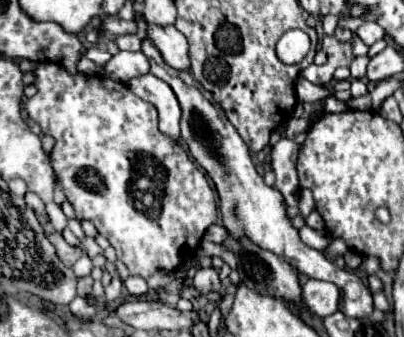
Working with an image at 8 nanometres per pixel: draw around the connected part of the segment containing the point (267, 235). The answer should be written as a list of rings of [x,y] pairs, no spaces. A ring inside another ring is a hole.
[[[143,40],[143,54],[151,62],[151,72],[167,82],[183,110],[181,116],[181,138],[189,146],[191,156],[205,168],[205,172],[215,182],[219,202],[221,202],[221,216],[223,226],[229,234],[229,238],[239,240],[247,236],[253,244],[257,244],[263,250],[269,250],[277,254],[283,262],[293,266],[297,272],[315,278],[315,280],[327,280],[333,282],[341,290],[341,302],[339,310],[347,318],[365,318],[373,312],[373,294],[363,284],[363,280],[353,274],[347,268],[337,268],[323,252],[309,248],[301,242],[299,230],[291,224],[291,218],[287,216],[287,206],[281,196],[281,192],[275,186],[267,186],[263,182],[263,176],[255,170],[255,164],[251,160],[251,152],[243,138],[235,132],[233,124],[227,120],[223,108],[213,100],[213,96],[191,76],[191,72],[179,72],[171,66],[167,66],[159,54],[159,50],[149,42]]]

